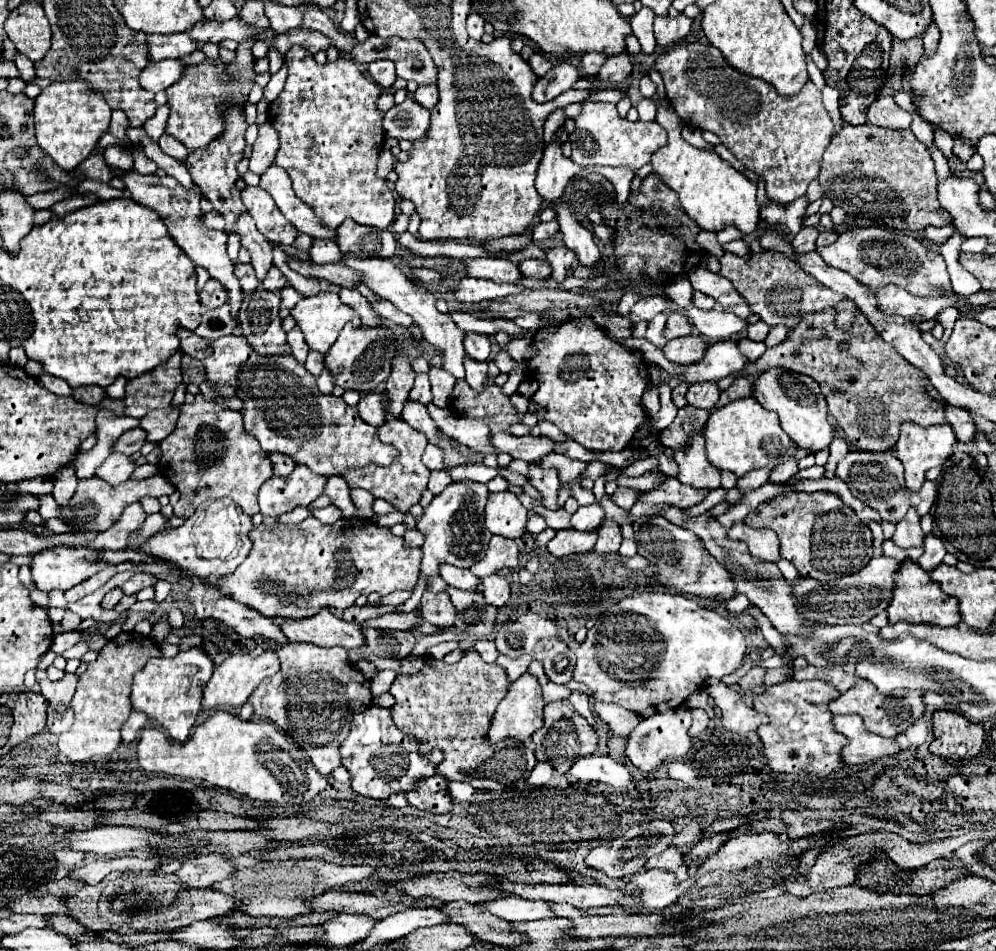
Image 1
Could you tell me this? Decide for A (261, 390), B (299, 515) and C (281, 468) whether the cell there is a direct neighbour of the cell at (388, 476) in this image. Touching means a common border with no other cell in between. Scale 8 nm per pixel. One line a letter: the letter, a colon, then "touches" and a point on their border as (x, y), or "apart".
A: touches (376, 464)
B: apart
C: apart

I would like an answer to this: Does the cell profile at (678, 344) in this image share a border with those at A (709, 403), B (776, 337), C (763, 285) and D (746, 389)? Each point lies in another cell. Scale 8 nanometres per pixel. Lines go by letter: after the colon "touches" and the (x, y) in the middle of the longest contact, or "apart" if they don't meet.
A: apart
B: apart
C: apart
D: apart

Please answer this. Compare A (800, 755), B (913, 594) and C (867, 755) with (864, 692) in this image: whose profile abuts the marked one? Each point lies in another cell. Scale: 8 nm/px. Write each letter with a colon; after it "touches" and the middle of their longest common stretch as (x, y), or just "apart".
A: touches (830, 702)
B: apart
C: touches (865, 725)

